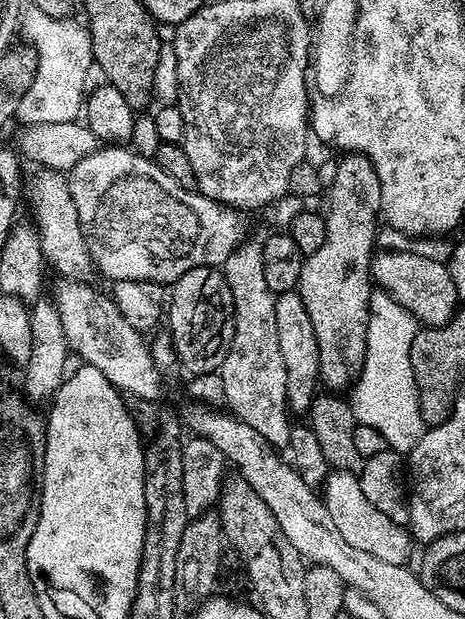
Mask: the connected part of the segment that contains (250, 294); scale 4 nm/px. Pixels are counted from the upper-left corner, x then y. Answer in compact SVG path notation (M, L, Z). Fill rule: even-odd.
M262 242L240 243L221 270L235 302L235 332L230 351L217 371L225 381L226 406L230 414L245 421L272 448L287 449L293 423L287 420L286 369L277 337L276 294L265 281Z

